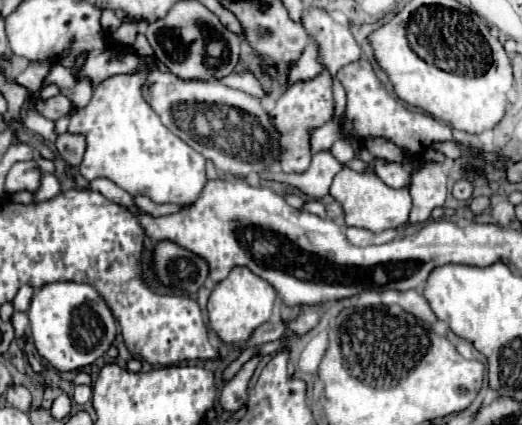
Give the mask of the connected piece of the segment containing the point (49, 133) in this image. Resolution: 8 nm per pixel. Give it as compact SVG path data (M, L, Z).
M27 101L21 109L21 121L23 125L27 125L27 129L31 133L37 133L41 135L45 141L51 141L55 143L57 139L57 133L55 133L55 121L49 121L45 117L39 117L39 113L31 113L31 109L27 109Z

